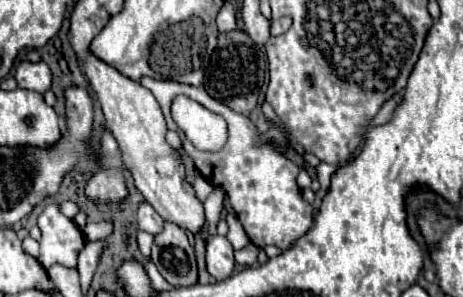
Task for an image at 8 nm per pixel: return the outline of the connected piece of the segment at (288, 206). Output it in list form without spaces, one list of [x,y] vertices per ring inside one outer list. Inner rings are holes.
[[[143,78],[141,86],[151,90],[151,94],[157,98],[157,102],[163,110],[163,116],[167,120],[167,126],[181,136],[183,148],[193,158],[199,174],[203,178],[207,178],[211,184],[217,184],[225,190],[233,210],[237,212],[239,222],[243,224],[249,240],[255,246],[263,248],[267,244],[273,244],[281,250],[289,250],[303,234],[307,234],[307,230],[313,226],[313,218],[311,218],[311,204],[303,200],[301,188],[297,186],[297,180],[295,180],[299,174],[299,166],[295,162],[291,162],[285,154],[275,150],[271,144],[257,144],[259,142],[257,126],[247,116],[237,114],[229,106],[213,100],[201,86],[197,88],[197,86],[179,84],[173,80],[159,82],[153,78]],[[177,94],[185,94],[185,96],[193,98],[195,102],[201,102],[201,106],[205,106],[207,110],[217,112],[225,118],[225,122],[229,126],[229,140],[223,150],[201,152],[195,146],[191,146],[191,142],[187,142],[187,138],[177,130],[177,124],[173,122],[171,110],[169,110],[171,102]]]

